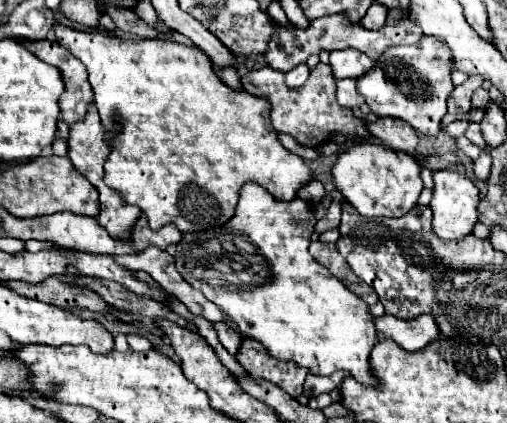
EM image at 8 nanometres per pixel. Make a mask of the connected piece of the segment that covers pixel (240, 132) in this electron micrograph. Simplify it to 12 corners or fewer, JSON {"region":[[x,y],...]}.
{"region":[[51,26],[153,230],[313,178],[199,48]]}

